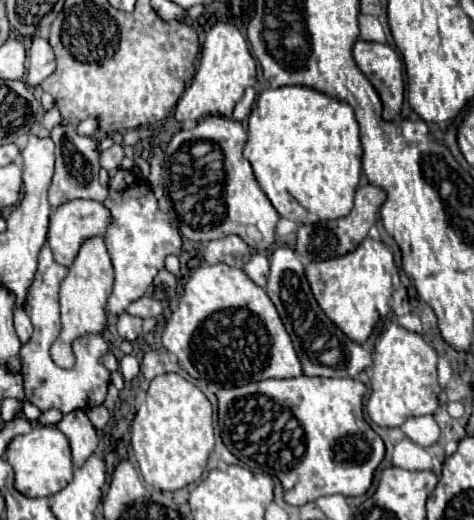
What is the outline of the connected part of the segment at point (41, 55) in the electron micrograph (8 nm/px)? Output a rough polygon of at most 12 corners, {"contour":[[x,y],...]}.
{"contour":[[36,35],[30,47],[26,85],[38,89],[56,69],[48,39]]}

